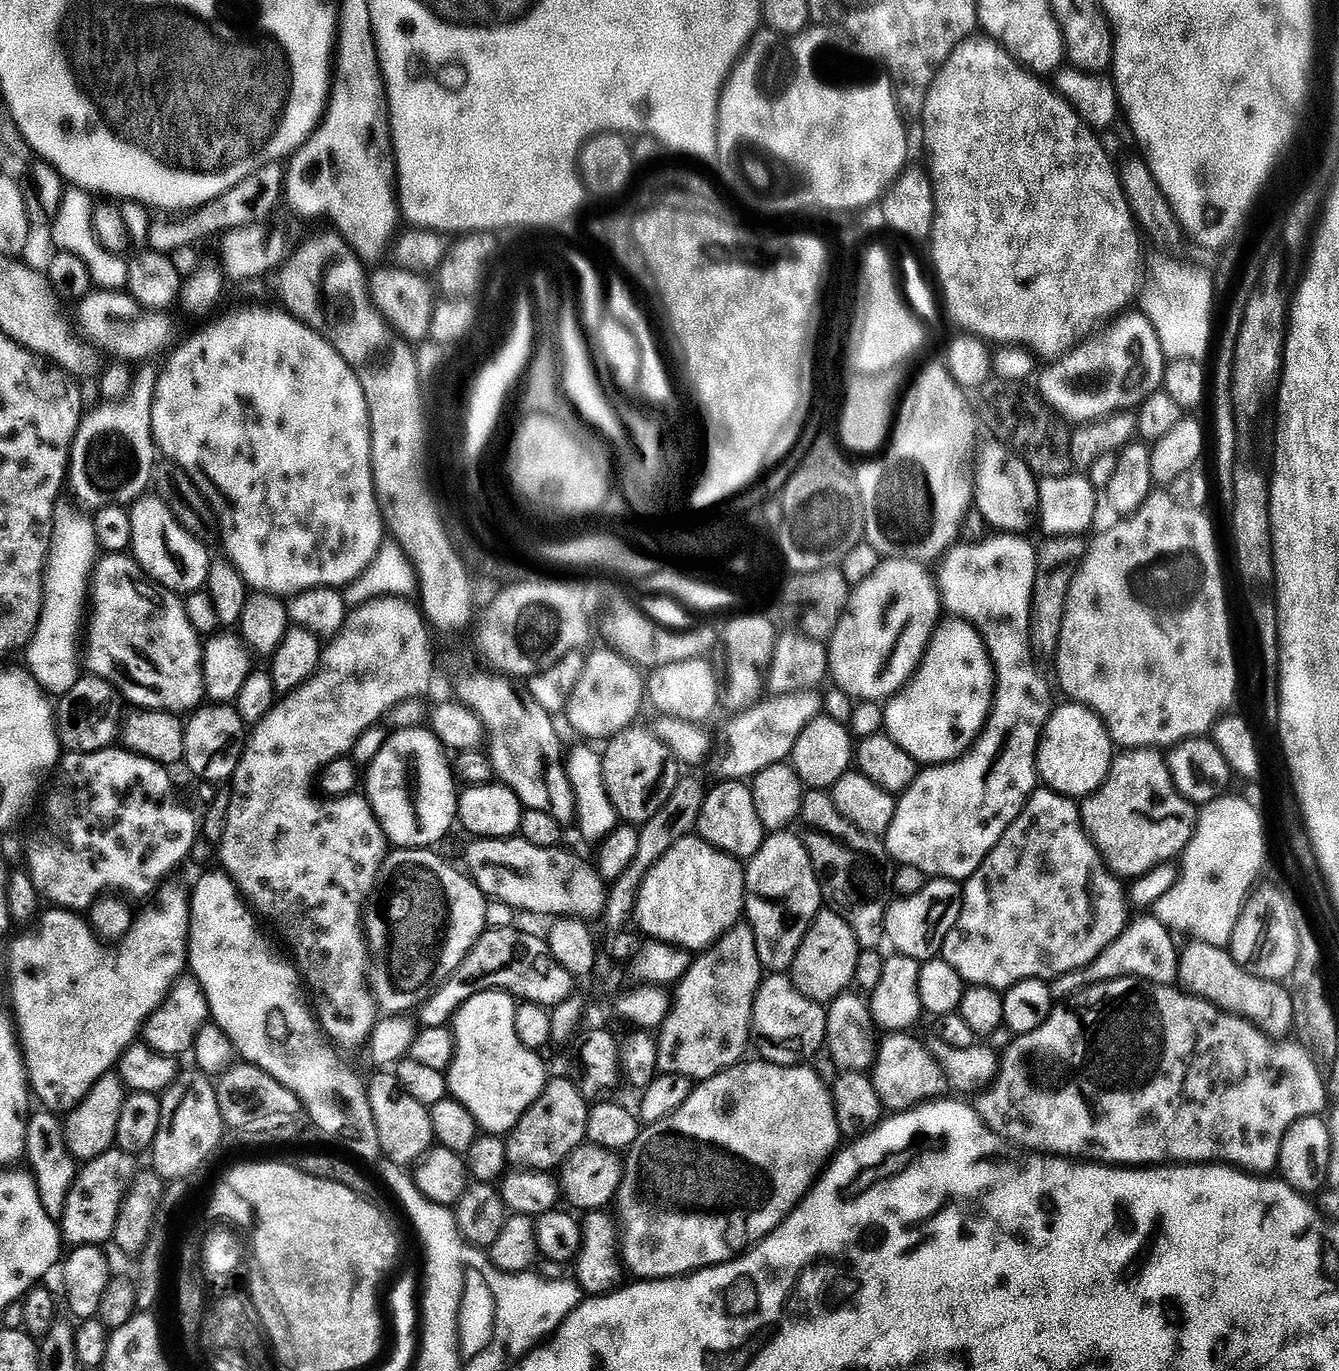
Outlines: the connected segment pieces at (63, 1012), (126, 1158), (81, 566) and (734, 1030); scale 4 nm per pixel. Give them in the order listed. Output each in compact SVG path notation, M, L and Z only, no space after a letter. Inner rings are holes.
M172 882L161 883L154 893L154 901L144 913L137 915L132 922L132 929L127 932L123 940L119 941L109 952L100 952L102 940L92 930L91 923L83 915L77 914L71 910L51 910L52 912L45 911L39 917L38 925L40 929L37 930L36 936L40 940L52 940L52 945L49 946L49 956L44 960L44 952L40 948L35 948L32 944L27 944L26 941L20 940L12 948L12 1008L14 1019L18 1029L20 1038L20 1046L24 1049L26 1055L24 1058L24 1065L29 1075L33 1074L35 1068L44 1068L46 1073L49 1074L49 1084L56 1085L56 1107L53 1113L67 1114L76 1108L80 1099L76 1097L76 1092L79 1092L82 1097L87 1096L88 1092L98 1081L109 1075L119 1065L120 1057L123 1053L127 1052L133 1044L137 1043L138 1037L143 1033L145 1024L158 1009L161 1004L168 999L168 994L171 992L172 987L176 985L177 980L185 975L188 968L188 927L190 926L190 918L192 917L192 901L190 899L189 889L183 888L180 884L170 884ZM60 1094L64 1096L72 1096L72 1100L60 1100Z
M113 1150L87 1161L79 1169L65 1204L62 1219L63 1239L72 1246L104 1246L113 1239L124 1197L138 1175L137 1157L131 1152Z
M57 503L56 513L52 515L52 539L48 541L48 561L44 564L44 605L36 633L26 649L27 671L52 698L65 696L80 681L82 633L86 628L84 603L89 603L93 573L102 552L96 540L93 517L64 503Z
M737 922L723 939L697 956L675 985L674 1005L659 1029L657 1046L657 1069L665 1077L688 1076L693 1082L708 1080L745 1059L744 1051L748 1044L750 1048L752 1036L752 1007L762 983L756 935L747 922Z

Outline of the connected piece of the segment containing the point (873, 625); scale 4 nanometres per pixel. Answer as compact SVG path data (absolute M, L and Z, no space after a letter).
M885 559L873 576L851 589L848 609L826 647L831 679L836 679L833 680L835 687L842 689L853 701L887 701L915 677L916 670L928 651L928 643L932 641L932 634L938 627L940 612L942 613L937 581L933 573L931 576L924 568L927 567L915 560Z

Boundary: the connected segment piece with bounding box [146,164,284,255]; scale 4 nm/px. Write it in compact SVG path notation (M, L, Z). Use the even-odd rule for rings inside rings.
M270 164L270 167L267 165L260 169L254 178L244 180L238 187L231 188L226 194L204 204L201 208L193 209L190 213L176 219L178 220L176 222L153 221L146 241L147 247L153 252L169 255L178 248L199 245L200 241L214 234L221 235L227 231L267 221L266 218L273 212L279 198L281 201L283 190L283 169L276 164ZM258 181L266 182L266 189L262 191Z

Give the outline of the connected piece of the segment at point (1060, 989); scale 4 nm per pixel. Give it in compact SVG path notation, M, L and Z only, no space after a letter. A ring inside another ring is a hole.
M1148 914L1141 920L1130 924L1121 931L1120 935L1109 944L1108 949L1089 968L1081 968L1078 972L1071 972L1069 976L1062 976L1059 980L1051 981L1053 997L1068 996L1071 992L1086 987L1087 984L1100 986L1105 982L1115 981L1121 974L1128 978L1140 978L1140 968L1144 968L1144 964L1148 964L1148 960L1152 960L1152 956L1168 956L1168 952L1178 950L1178 944L1176 941L1172 941L1173 933L1168 925L1156 919L1155 915Z

